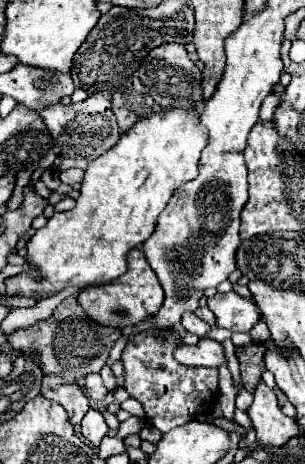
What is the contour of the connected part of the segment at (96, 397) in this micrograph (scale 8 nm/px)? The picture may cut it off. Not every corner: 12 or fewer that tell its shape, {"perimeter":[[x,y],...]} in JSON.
{"perimeter":[[99,374],[85,376],[85,392],[93,402],[107,396]]}

